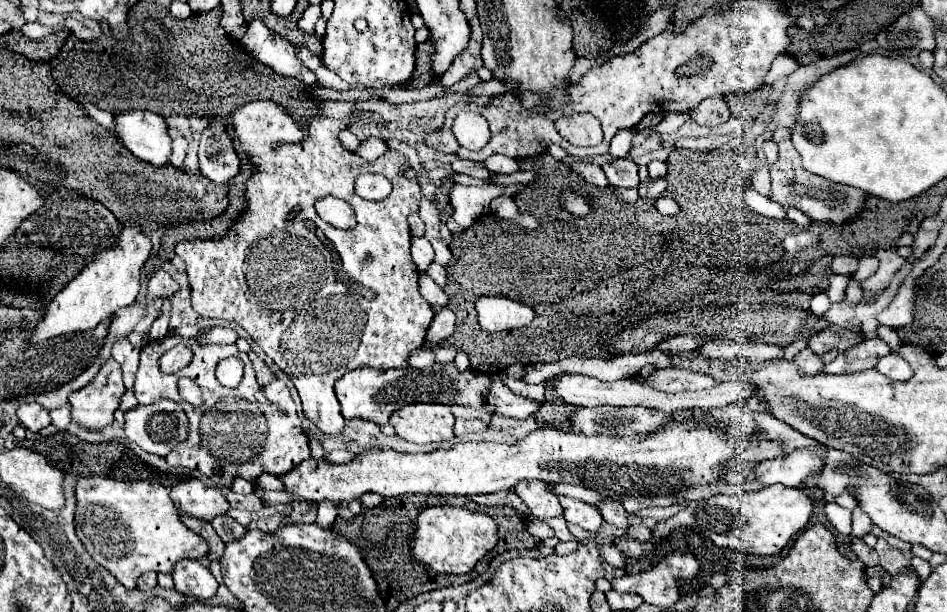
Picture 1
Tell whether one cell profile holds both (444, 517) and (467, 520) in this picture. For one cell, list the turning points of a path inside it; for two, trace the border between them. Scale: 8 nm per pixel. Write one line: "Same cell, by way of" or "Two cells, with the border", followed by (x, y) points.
Same cell, by way of (451, 524)

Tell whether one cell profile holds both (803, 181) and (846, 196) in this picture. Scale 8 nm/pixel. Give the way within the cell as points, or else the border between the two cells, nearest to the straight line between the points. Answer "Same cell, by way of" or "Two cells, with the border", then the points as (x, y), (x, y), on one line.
Same cell, by way of (824, 195)

